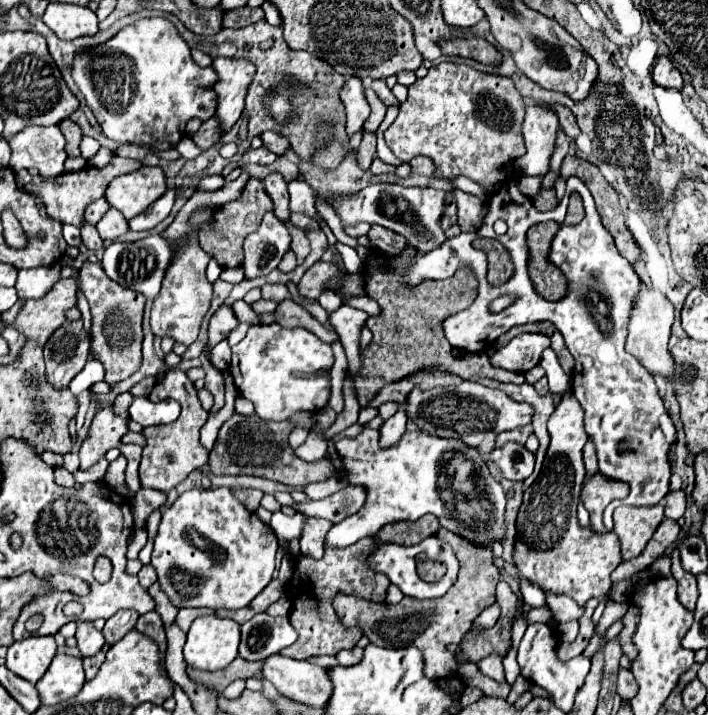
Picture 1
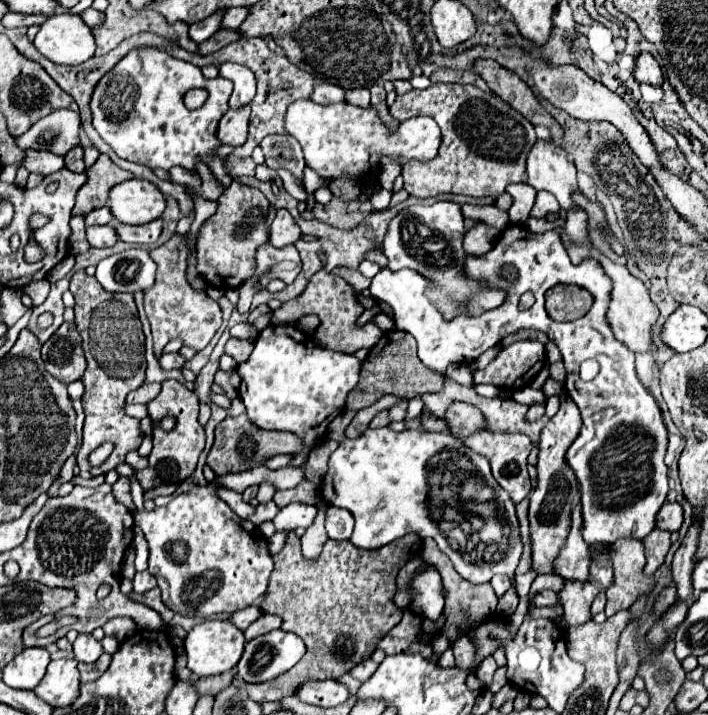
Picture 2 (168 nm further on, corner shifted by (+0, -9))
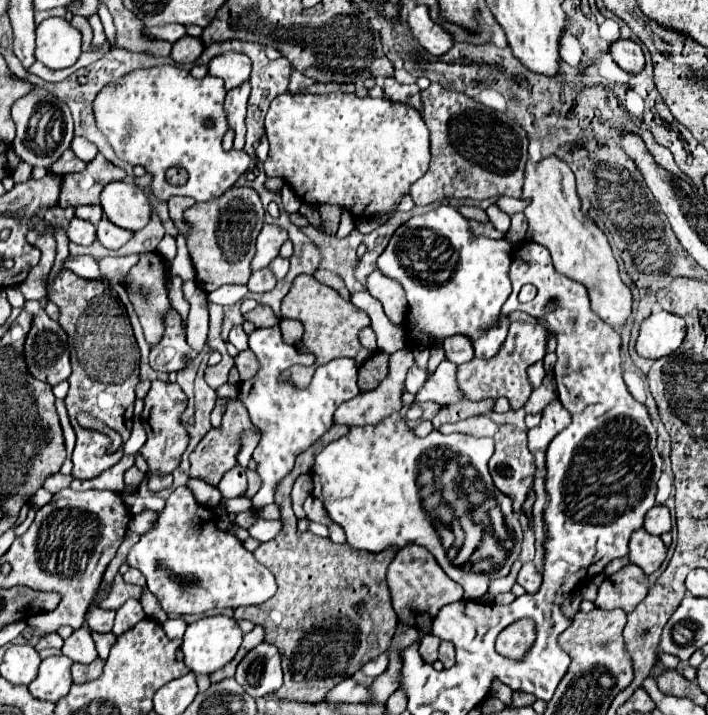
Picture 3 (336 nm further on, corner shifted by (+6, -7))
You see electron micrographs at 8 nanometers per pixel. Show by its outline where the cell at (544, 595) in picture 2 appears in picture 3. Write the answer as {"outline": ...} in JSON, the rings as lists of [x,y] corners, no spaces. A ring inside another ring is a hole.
{"outline":[[[534,563],[522,565],[522,569],[520,569],[516,581],[518,581],[518,583],[526,589],[526,593],[530,593],[530,595],[532,595],[534,591],[538,591],[538,587],[542,585],[542,577],[540,577],[540,573],[536,571]]]}

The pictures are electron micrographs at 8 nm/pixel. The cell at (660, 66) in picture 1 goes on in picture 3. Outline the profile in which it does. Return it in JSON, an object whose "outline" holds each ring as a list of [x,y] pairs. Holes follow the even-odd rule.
{"outline":[[[620,39],[610,45],[610,53],[626,73],[640,73],[644,69],[644,53],[640,45],[630,39]]]}

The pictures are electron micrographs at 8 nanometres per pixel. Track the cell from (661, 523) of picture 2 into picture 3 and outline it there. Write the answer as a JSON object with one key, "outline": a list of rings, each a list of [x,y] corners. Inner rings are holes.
{"outline":[[[656,505],[646,513],[646,521],[644,521],[644,529],[652,535],[662,535],[668,533],[672,529],[672,521],[670,521],[670,511],[664,505]]]}

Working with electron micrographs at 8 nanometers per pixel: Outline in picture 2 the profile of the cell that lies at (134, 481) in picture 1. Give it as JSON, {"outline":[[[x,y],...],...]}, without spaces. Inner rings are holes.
{"outline":[[[76,271],[72,275],[70,291],[76,299],[74,321],[82,337],[82,349],[88,363],[86,373],[82,375],[82,407],[86,413],[84,439],[76,455],[76,463],[80,467],[80,477],[90,479],[96,475],[104,475],[116,465],[125,463],[126,453],[138,449],[144,439],[144,433],[140,431],[140,421],[124,413],[126,395],[144,383],[144,333],[138,319],[136,303],[130,293],[108,293],[94,277],[86,275],[84,271]],[[106,441],[112,441],[116,445],[112,455],[100,467],[92,467],[88,463],[88,455]]]}

